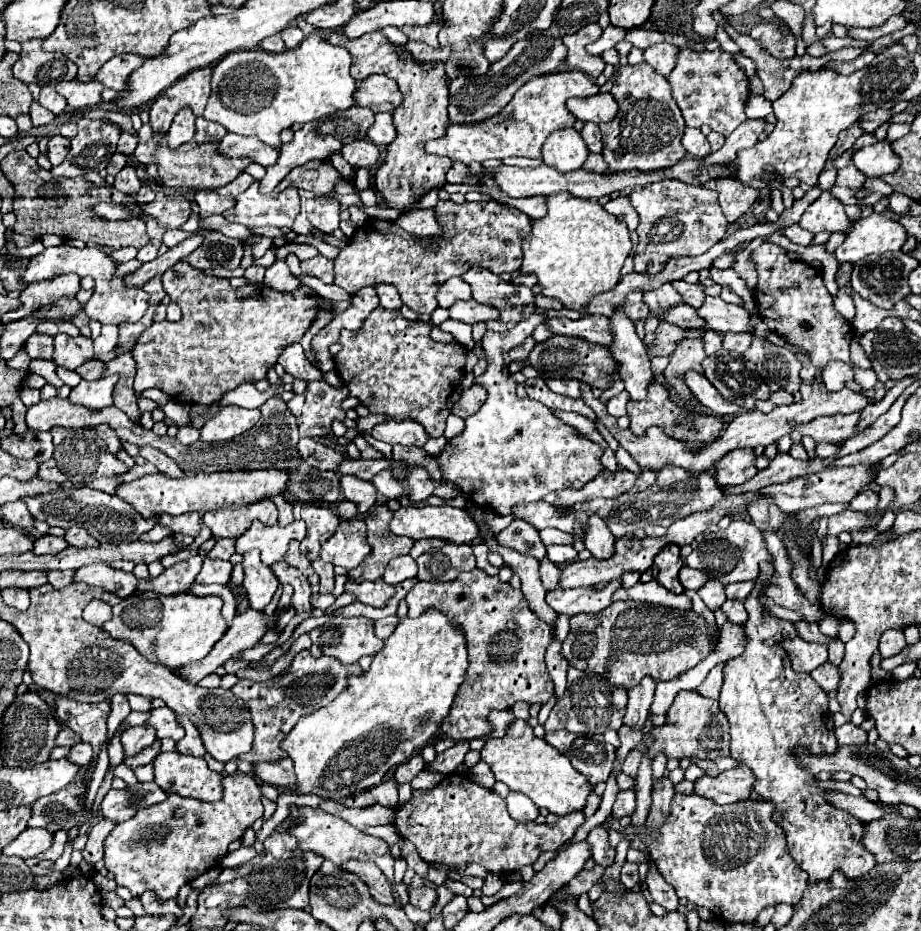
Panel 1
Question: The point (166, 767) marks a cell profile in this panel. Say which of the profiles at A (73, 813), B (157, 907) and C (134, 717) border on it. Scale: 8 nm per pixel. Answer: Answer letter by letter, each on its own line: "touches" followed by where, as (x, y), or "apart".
A: apart
B: apart
C: apart

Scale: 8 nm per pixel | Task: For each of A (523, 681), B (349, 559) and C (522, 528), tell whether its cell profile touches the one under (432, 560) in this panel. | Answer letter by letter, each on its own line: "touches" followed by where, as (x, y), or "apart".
A: touches (448, 581)
B: apart
C: apart

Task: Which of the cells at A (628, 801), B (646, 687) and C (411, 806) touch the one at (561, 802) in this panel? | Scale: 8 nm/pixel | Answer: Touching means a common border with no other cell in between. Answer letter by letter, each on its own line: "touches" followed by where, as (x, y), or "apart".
A: apart
B: apart
C: touches (570, 813)

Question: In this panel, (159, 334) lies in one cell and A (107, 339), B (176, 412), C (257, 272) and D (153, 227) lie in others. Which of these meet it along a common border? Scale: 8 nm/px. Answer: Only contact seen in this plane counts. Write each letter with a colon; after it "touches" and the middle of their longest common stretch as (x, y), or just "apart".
A: apart
B: touches (180, 402)
C: touches (255, 284)
D: apart

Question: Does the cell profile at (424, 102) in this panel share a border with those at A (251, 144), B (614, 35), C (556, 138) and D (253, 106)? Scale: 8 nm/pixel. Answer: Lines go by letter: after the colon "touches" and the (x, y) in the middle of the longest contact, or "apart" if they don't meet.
A: apart
B: apart
C: apart
D: touches (348, 52)

